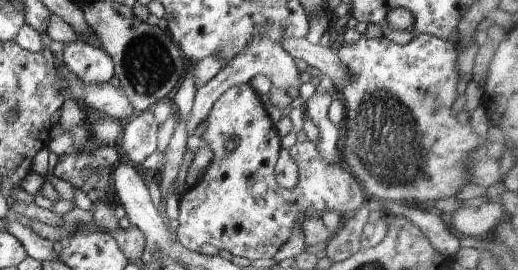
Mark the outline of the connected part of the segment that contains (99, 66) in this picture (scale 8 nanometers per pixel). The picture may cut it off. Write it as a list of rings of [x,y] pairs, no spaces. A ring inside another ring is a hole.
[[[84,42],[64,43],[62,60],[72,74],[86,84],[104,84],[115,76],[115,64],[101,47]]]

